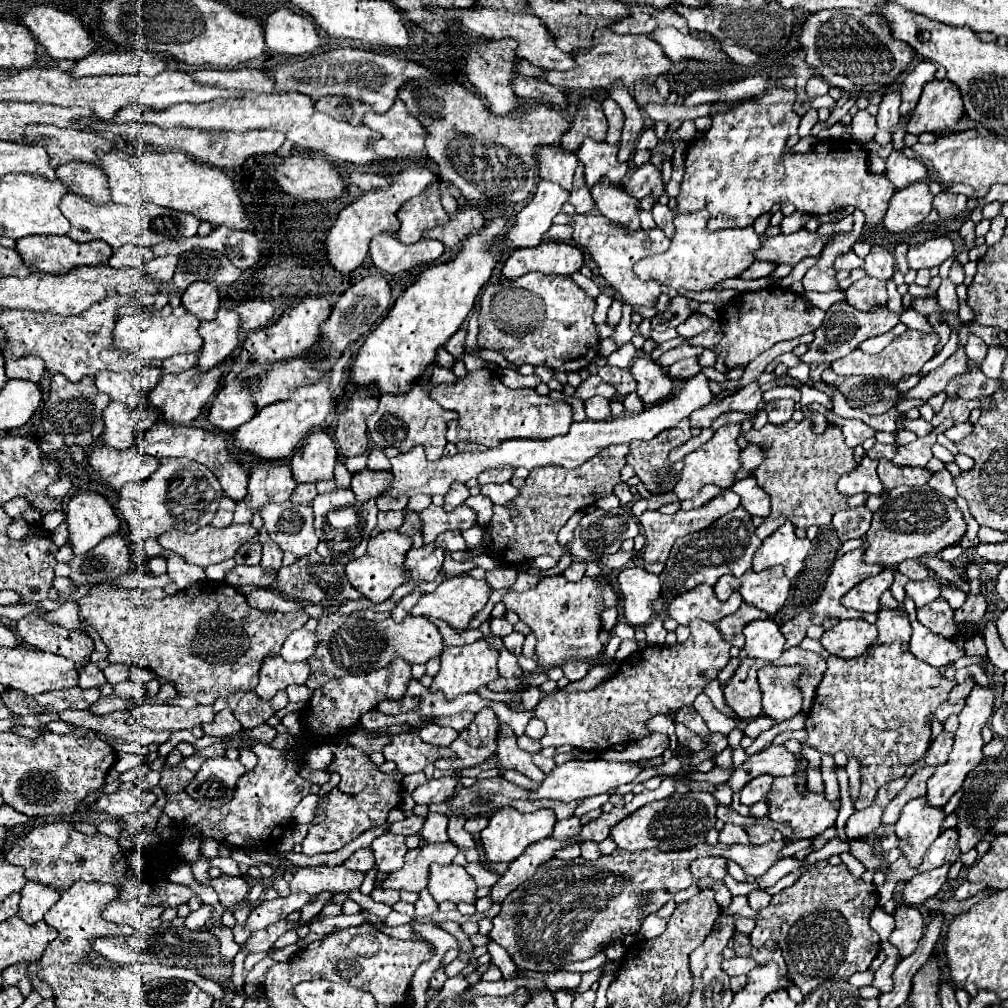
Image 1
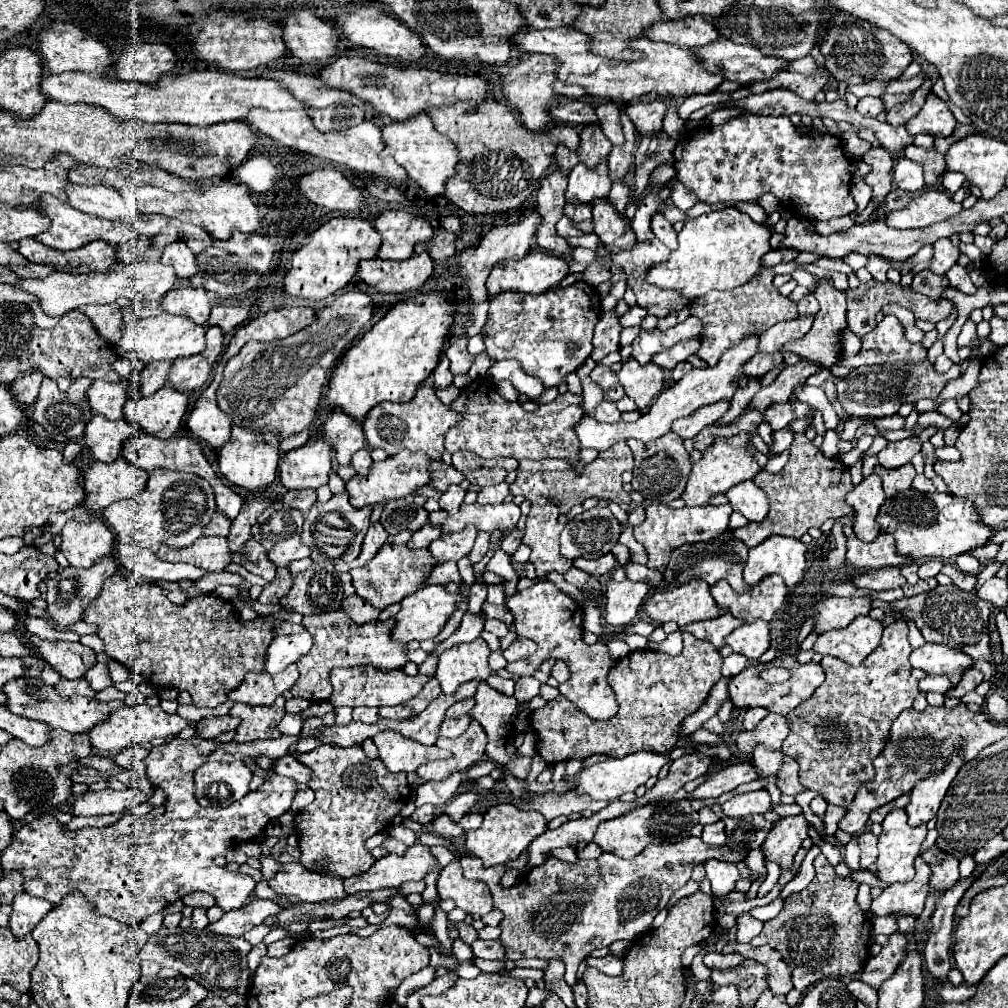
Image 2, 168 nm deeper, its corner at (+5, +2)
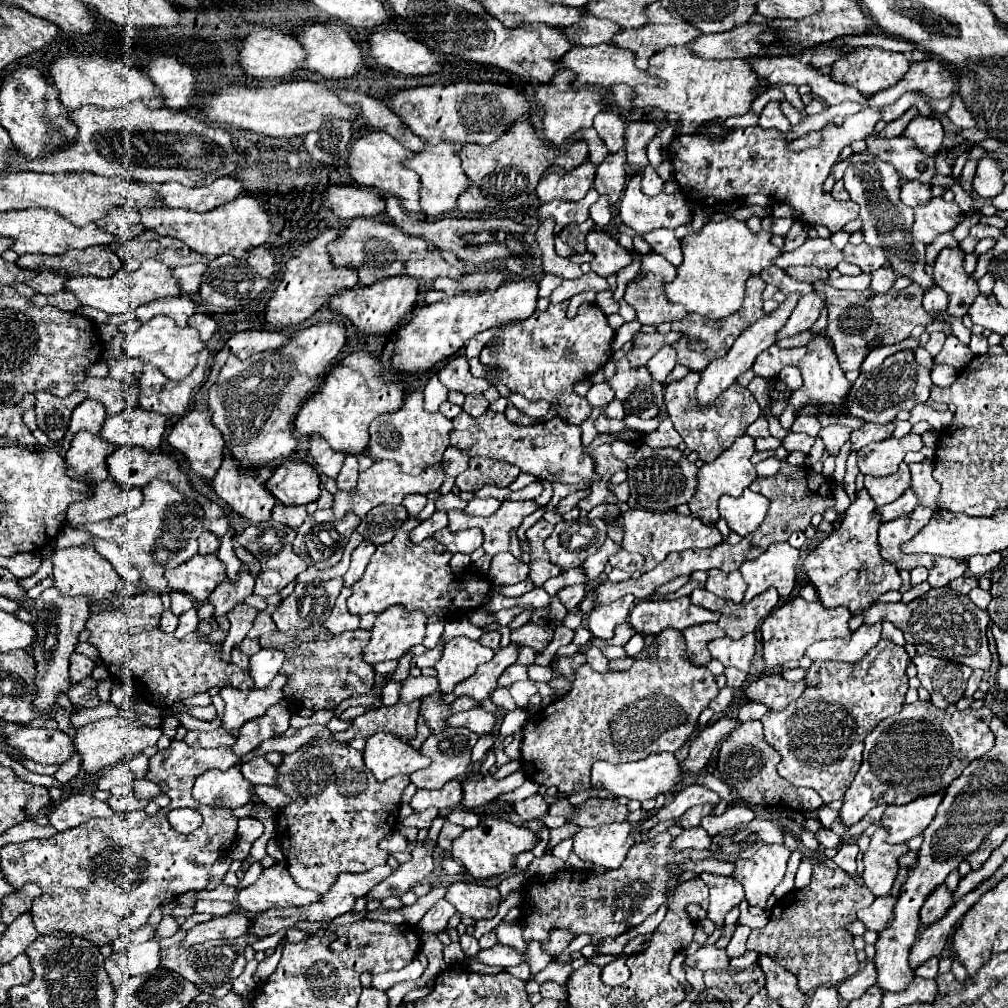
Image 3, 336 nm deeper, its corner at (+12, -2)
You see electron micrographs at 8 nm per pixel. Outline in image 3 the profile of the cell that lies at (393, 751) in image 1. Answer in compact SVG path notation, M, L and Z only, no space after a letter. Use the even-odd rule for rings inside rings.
M383 732L367 738L363 760L377 782L385 782L397 774L413 774L415 770L431 764L429 758L419 754L419 750L399 738L393 738L393 734Z

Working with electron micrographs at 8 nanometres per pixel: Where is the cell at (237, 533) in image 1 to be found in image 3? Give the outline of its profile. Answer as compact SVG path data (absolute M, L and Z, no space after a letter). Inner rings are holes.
M197 554L183 566L175 570L167 570L165 574L171 592L183 592L193 596L197 602L205 602L209 594L227 580L223 564L217 560L215 554L201 556Z

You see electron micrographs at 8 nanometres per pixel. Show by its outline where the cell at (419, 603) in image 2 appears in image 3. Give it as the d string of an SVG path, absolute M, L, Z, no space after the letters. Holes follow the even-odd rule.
M391 606L381 612L371 628L371 640L363 648L363 660L369 664L397 660L411 646L425 638L427 618L423 614L409 614L401 606Z

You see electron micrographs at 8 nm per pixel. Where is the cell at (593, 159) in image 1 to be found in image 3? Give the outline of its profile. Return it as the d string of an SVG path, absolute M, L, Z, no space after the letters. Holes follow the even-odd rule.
M591 188L587 192L587 196L579 202L547 202L547 204L541 204L539 210L537 210L537 218L539 222L547 220L547 218L553 218L555 220L555 236L565 230L567 226L573 226L573 224L581 224L589 218L589 208L591 204L595 204L599 198L597 190Z

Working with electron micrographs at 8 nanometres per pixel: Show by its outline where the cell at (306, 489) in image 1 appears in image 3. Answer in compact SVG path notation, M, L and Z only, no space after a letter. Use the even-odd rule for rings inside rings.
M277 504L275 510L273 510L273 518L275 518L277 522L281 522L281 524L293 528L293 530L297 530L297 528L305 522L307 512L305 512L305 508L301 508L301 506L295 508L295 506L283 506L283 504Z

